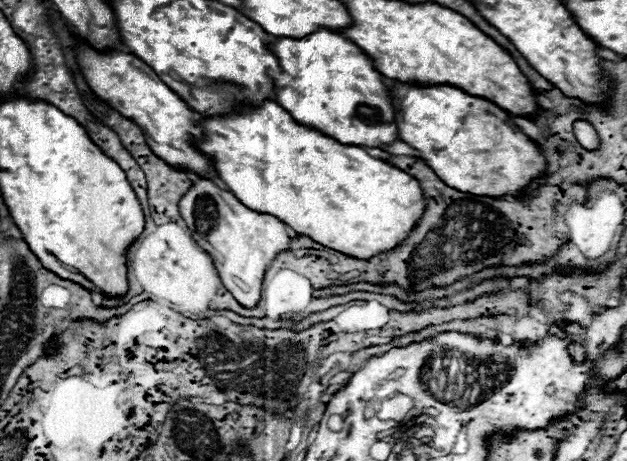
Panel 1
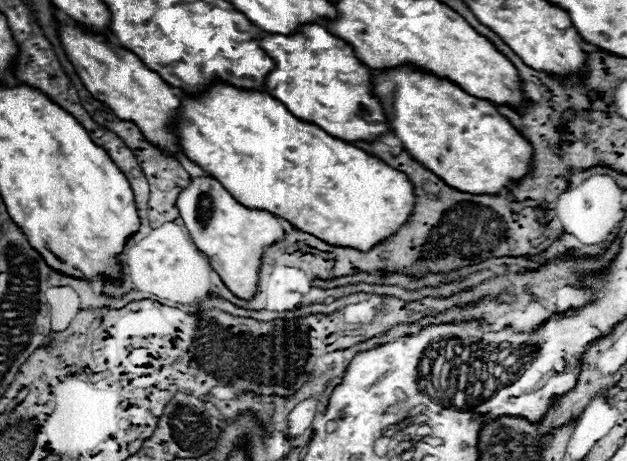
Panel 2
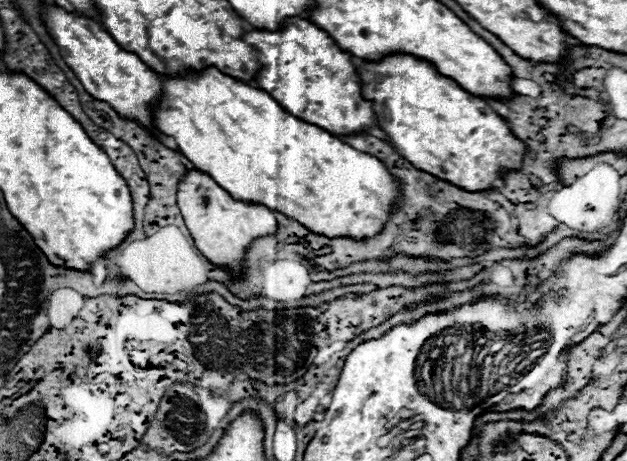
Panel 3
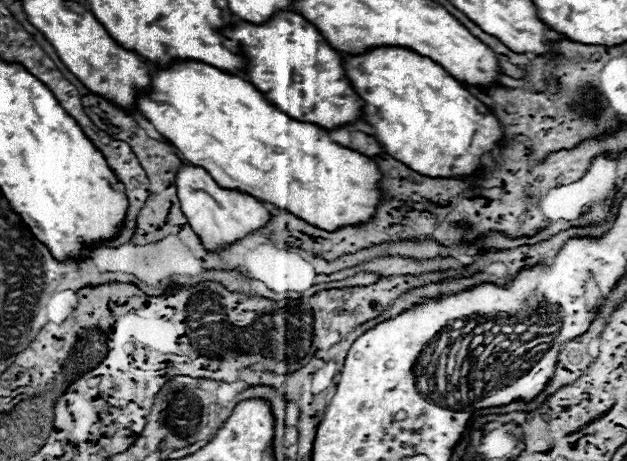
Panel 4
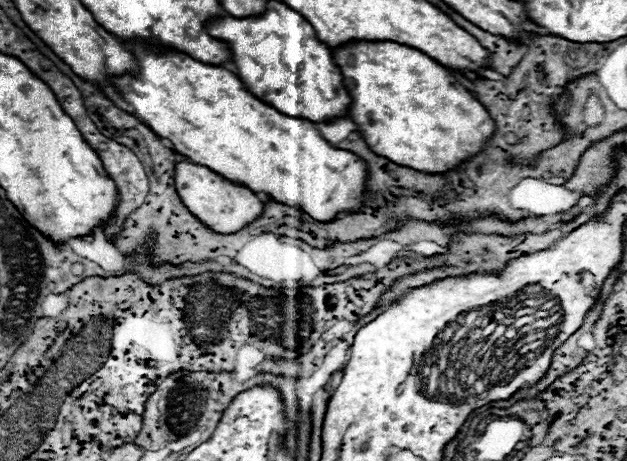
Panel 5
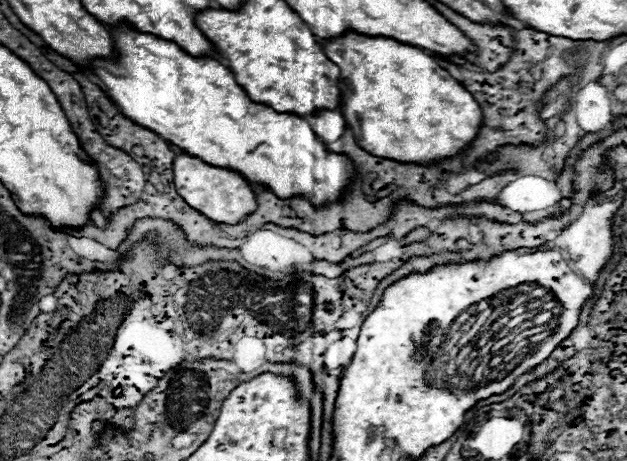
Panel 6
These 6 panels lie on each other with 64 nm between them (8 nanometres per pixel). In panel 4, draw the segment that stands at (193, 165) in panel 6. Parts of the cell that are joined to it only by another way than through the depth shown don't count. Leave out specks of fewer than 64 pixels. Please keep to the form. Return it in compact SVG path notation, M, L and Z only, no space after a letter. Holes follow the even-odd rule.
M182 166L180 174L176 176L176 188L180 208L208 252L216 252L246 238L248 234L264 228L272 218L262 202L248 194L240 194L218 186L216 180L204 168L198 166Z

